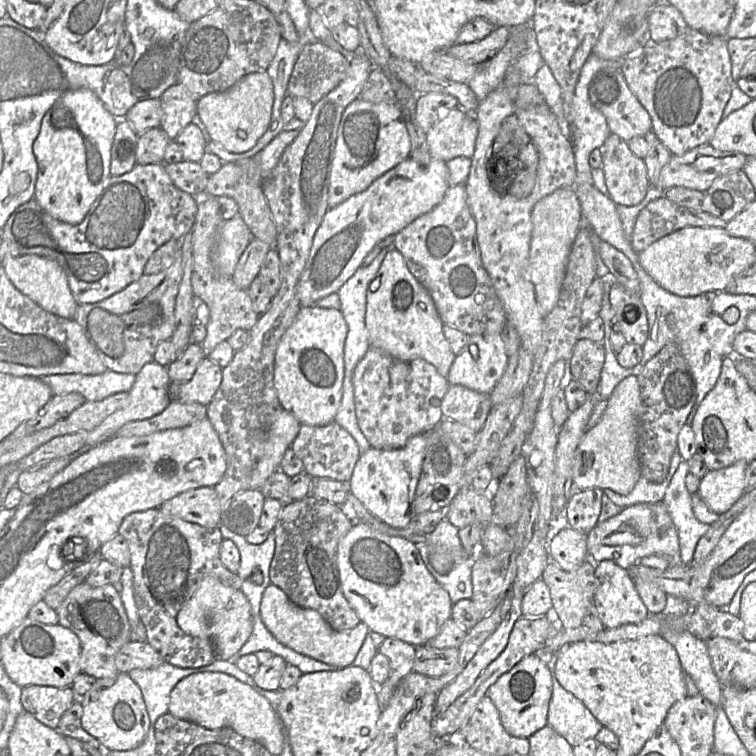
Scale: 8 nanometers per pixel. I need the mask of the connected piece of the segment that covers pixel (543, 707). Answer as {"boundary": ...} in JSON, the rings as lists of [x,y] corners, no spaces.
{"boundary":[[[528,655],[510,671],[501,675],[490,686],[486,695],[497,708],[505,731],[514,737],[529,738],[532,734],[547,726],[552,690],[553,683],[547,664],[537,655]]]}

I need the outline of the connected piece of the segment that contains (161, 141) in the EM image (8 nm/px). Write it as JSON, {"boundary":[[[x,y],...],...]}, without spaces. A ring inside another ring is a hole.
{"boundary":[[[160,127],[151,128],[139,134],[136,146],[136,162],[139,165],[164,163],[164,153],[171,142]]]}

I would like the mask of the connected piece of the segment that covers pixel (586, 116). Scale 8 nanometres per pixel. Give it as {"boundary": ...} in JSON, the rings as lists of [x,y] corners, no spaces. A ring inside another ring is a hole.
{"boundary":[[[591,53],[581,68],[580,75],[575,87],[573,99],[566,110],[566,122],[569,126],[569,138],[573,147],[576,177],[575,184],[592,184],[591,167],[589,165],[589,155],[594,149],[601,149],[605,140],[610,135],[607,121],[604,115],[597,110],[589,99],[589,85],[595,74],[606,67],[618,67],[620,62],[604,60]]]}

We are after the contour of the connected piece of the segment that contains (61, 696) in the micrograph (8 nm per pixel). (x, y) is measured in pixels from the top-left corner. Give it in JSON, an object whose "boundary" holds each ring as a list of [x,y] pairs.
{"boundary":[[[29,685],[22,688],[21,704],[45,726],[56,729],[62,715],[74,702],[72,687]]]}

